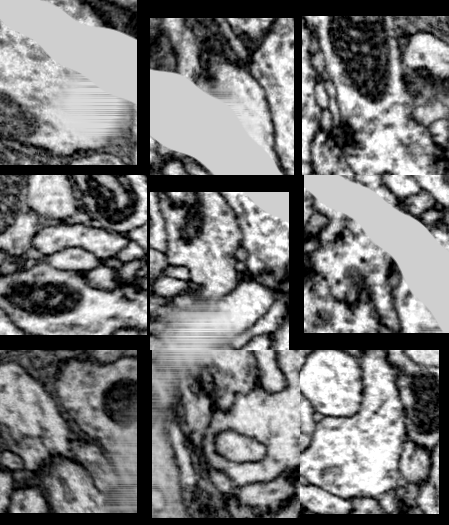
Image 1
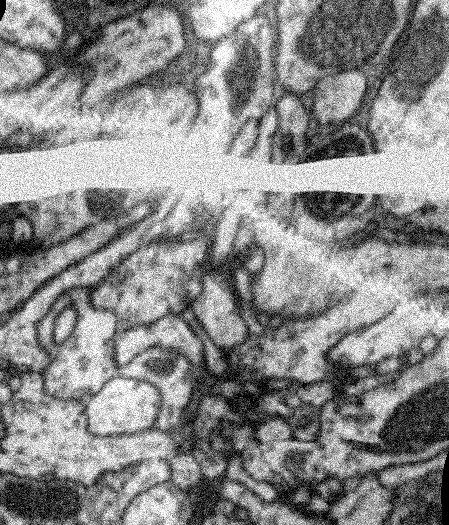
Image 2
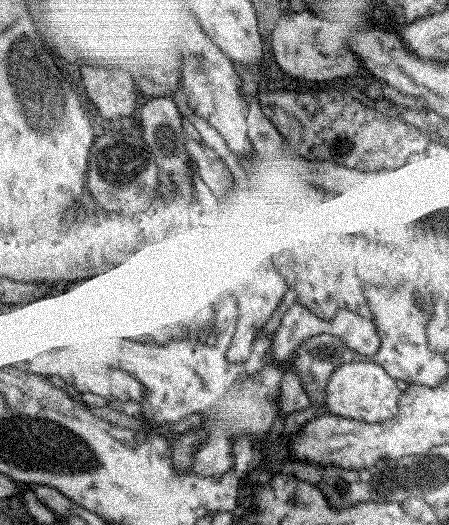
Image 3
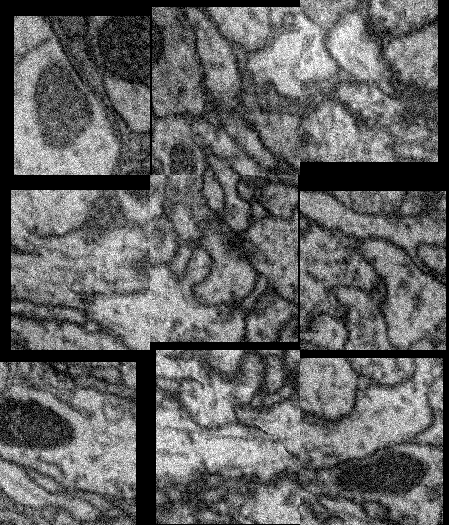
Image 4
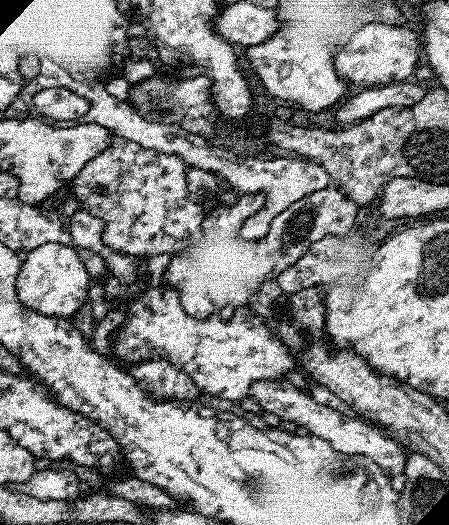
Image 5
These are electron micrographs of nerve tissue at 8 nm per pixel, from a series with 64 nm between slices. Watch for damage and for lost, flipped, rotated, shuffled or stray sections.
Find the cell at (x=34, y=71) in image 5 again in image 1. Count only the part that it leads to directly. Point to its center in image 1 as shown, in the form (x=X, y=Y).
(x=111, y=403)

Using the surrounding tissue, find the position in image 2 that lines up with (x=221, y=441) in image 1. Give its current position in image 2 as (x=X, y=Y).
(x=73, y=300)

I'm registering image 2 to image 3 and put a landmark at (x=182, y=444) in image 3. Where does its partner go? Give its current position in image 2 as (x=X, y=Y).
(x=303, y=405)

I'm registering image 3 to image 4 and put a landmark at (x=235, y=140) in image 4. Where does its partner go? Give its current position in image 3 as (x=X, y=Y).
(x=225, y=137)

